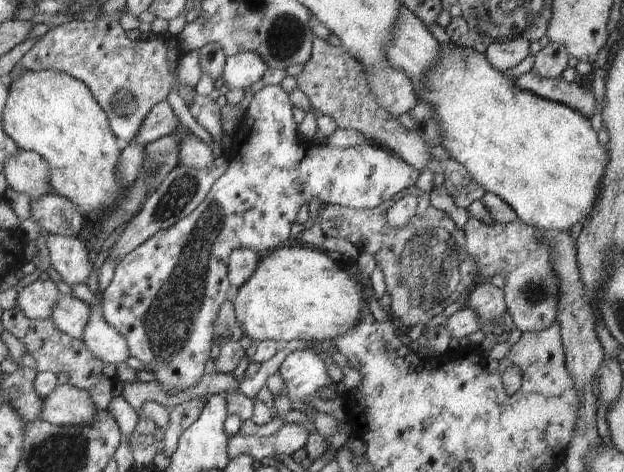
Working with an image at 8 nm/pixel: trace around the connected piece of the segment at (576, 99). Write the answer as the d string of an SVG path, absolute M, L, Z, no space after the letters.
M532 70L516 78L515 83L540 98L566 105L585 119L591 119L597 108L593 89L575 81L567 82L564 77L544 78Z

